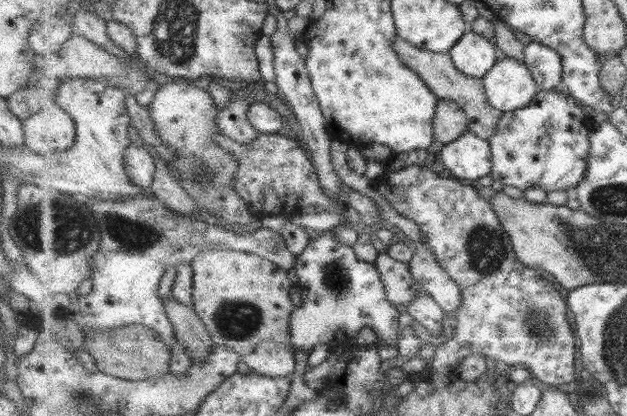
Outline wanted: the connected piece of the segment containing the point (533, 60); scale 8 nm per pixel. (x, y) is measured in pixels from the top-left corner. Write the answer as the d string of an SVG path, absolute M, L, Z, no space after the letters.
M531 42L525 49L524 62L541 90L553 90L561 83L564 60L557 51Z

